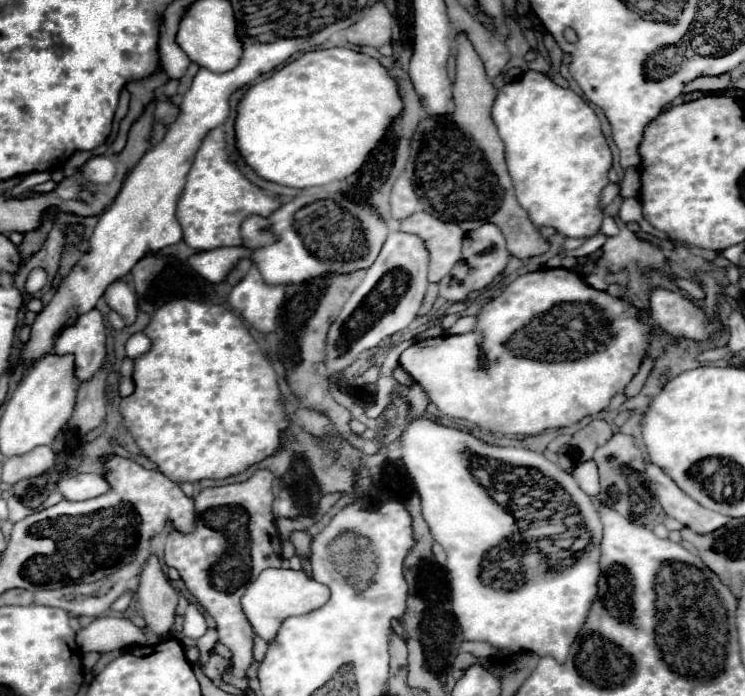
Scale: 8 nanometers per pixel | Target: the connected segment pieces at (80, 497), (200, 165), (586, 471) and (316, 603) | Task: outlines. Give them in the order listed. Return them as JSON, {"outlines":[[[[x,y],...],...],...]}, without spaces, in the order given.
{"outlines":[[[[81,473],[73,477],[63,477],[57,483],[57,491],[69,501],[85,501],[107,493],[109,485],[107,479],[99,473]]],[[[211,129],[201,141],[201,147],[195,153],[195,161],[187,173],[187,181],[177,203],[177,219],[183,229],[183,241],[197,251],[241,245],[239,227],[243,219],[253,213],[267,217],[281,205],[263,189],[247,181],[235,167],[235,163],[229,161],[223,137],[225,135],[221,129]]],[[[595,461],[579,463],[579,465],[573,469],[573,477],[577,479],[579,487],[581,487],[587,495],[599,493],[599,475],[597,475],[597,469],[595,469]]],[[[271,567],[259,573],[259,577],[247,585],[243,597],[241,597],[241,609],[251,621],[253,631],[263,637],[265,641],[271,641],[283,623],[283,619],[291,615],[303,615],[313,609],[319,609],[329,599],[329,587],[309,577],[303,569],[283,569],[283,567]]]]}

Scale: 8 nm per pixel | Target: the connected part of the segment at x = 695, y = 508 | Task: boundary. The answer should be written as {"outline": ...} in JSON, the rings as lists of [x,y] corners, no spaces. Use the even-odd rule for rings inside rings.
{"outline":[[[647,463],[645,473],[651,481],[651,489],[655,497],[659,499],[663,511],[669,517],[677,519],[679,523],[683,523],[685,527],[689,527],[691,531],[701,533],[701,535],[711,533],[729,521],[725,515],[705,509],[697,501],[687,497],[687,493],[683,493],[657,465]]]}

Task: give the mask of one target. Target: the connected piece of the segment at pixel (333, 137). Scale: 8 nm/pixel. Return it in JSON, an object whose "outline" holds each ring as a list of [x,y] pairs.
{"outline":[[[343,47],[309,51],[245,91],[237,105],[235,145],[245,165],[265,181],[295,189],[329,185],[359,171],[401,109],[395,79],[375,59]]]}

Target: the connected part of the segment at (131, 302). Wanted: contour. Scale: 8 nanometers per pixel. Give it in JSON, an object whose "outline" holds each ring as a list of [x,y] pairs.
{"outline":[[[115,281],[105,291],[107,305],[117,311],[127,325],[133,325],[137,319],[137,297],[131,285],[123,281]]]}

